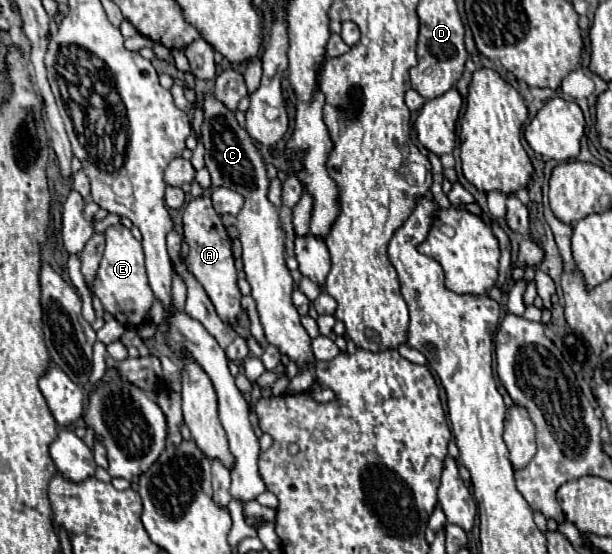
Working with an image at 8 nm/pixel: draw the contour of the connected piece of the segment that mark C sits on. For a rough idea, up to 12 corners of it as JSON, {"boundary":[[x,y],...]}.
{"boundary":[[203,98],[205,166],[245,198],[243,264],[269,344],[301,368],[311,338],[291,302],[285,232],[253,138]]}

